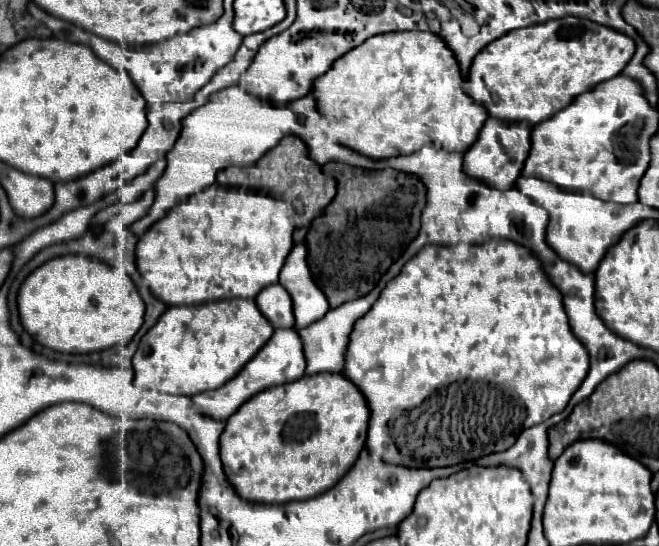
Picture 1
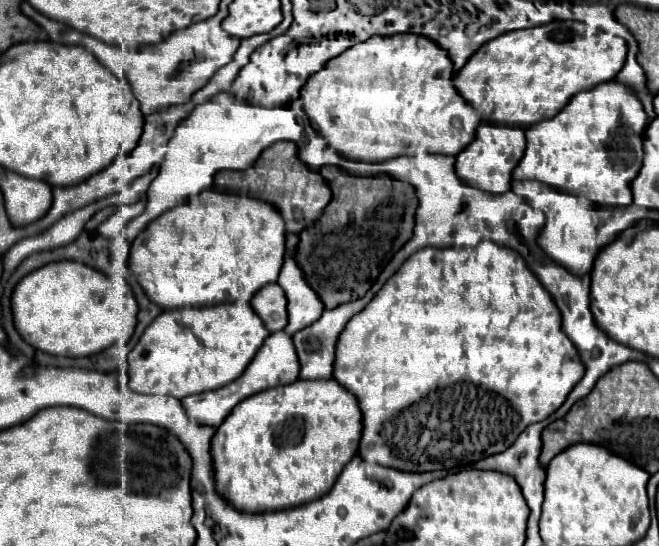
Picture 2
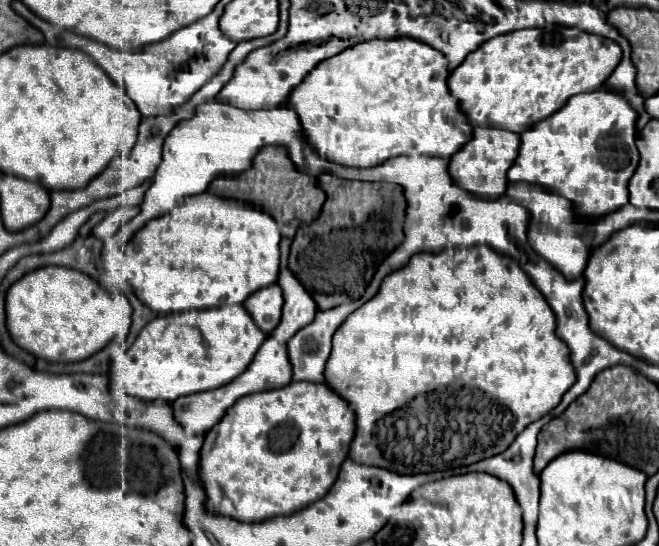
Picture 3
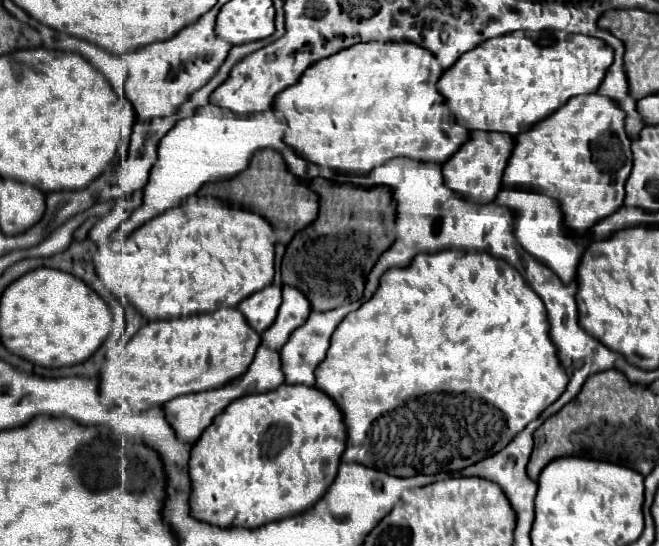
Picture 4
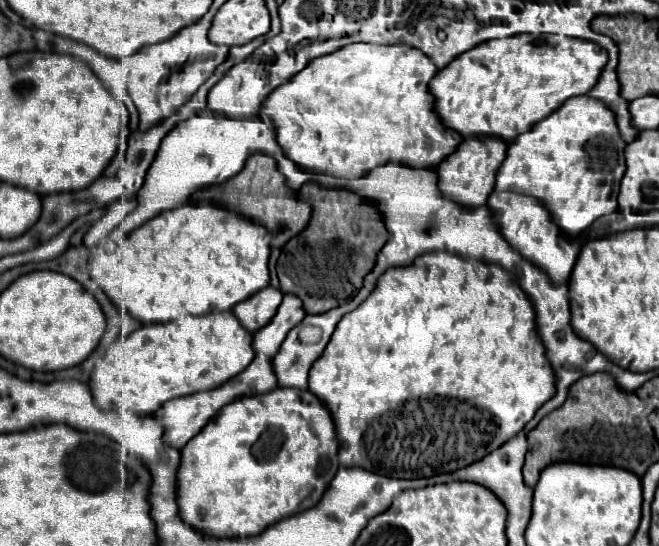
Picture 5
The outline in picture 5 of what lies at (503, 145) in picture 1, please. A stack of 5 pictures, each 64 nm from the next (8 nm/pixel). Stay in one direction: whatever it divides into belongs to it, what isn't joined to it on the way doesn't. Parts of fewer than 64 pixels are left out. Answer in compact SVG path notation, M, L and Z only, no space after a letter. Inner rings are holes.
M476 136L476 138L466 138L458 144L458 148L444 158L436 172L438 172L438 188L442 196L450 198L452 202L464 206L464 208L478 208L486 204L492 188L494 188L494 176L500 164L506 158L506 142L500 138L490 138L490 136Z

